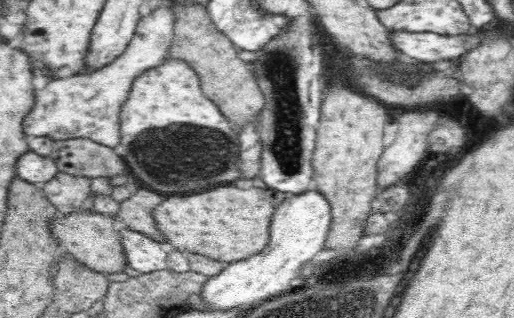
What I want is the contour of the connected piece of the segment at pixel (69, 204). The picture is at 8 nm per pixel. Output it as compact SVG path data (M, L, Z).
M59 171L43 186L42 191L57 215L63 216L81 211L83 201L90 196L91 180L87 176L74 176Z

